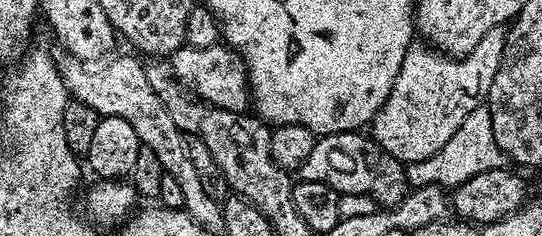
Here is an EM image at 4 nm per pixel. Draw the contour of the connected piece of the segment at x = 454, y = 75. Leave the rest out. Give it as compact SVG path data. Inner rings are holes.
M502 27L494 28L477 42L470 54L458 58L440 54L419 42L411 43L401 62L397 82L389 90L389 98L385 98L383 109L369 125L374 141L404 165L437 155L441 146L457 134L461 122L486 101L487 91L501 66L506 41L506 31Z

